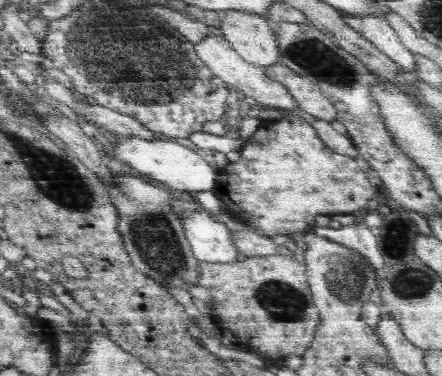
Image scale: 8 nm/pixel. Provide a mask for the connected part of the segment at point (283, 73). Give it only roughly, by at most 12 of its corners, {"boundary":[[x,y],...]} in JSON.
{"boundary":[[282,65],[264,68],[289,89],[297,105],[332,123],[336,108],[322,90]]}

